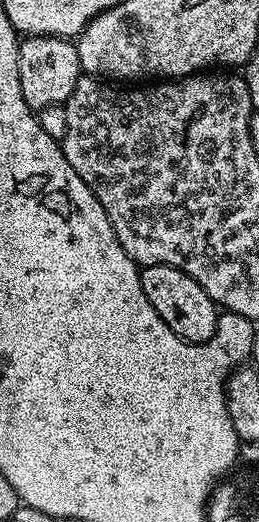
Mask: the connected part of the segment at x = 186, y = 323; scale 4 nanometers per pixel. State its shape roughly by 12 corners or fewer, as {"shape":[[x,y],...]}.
{"shape":[[141,268],[144,297],[189,343],[207,343],[220,308],[188,273]]}

